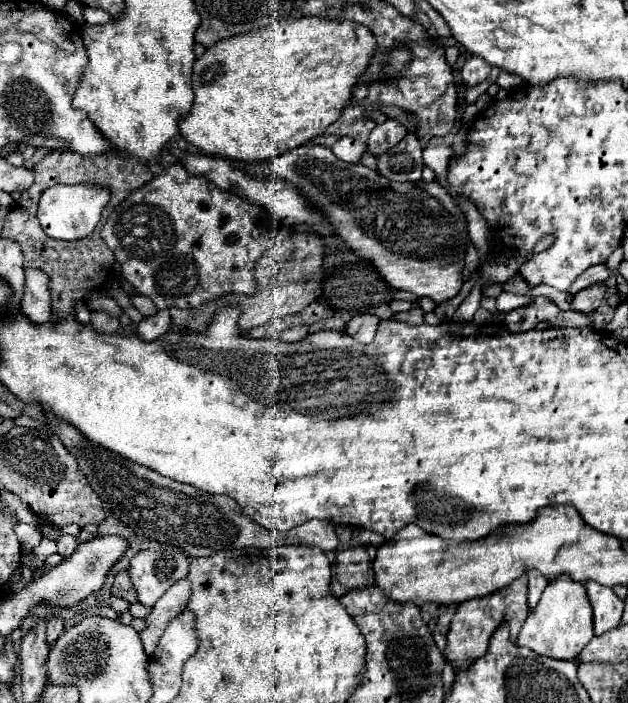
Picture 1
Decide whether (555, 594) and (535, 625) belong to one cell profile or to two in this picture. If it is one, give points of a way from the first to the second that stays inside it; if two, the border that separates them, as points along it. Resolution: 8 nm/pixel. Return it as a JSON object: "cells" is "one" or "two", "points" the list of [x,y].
{"cells":"one","points":[[554,614]]}

